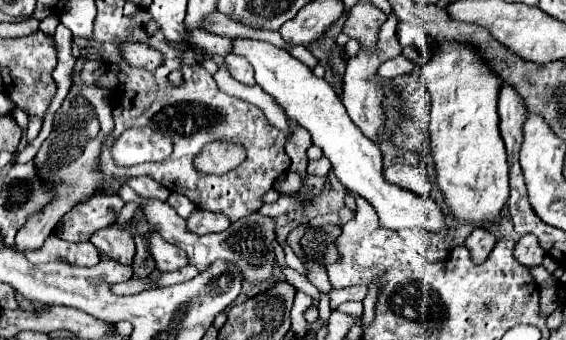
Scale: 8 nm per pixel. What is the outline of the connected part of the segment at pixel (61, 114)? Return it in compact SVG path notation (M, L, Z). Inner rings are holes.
M90 60L90 62L84 64L84 70L72 78L72 90L66 96L62 108L56 112L54 128L52 128L48 140L44 140L40 152L34 158L36 168L40 170L40 174L44 178L54 180L54 184L62 180L62 182L66 182L66 188L62 186L62 190L56 190L58 198L50 206L46 206L42 212L34 214L26 222L24 228L20 228L20 232L16 234L16 248L20 252L42 248L44 240L50 236L50 232L54 230L58 220L68 210L72 210L74 204L82 196L92 194L98 186L102 186L102 174L98 174L96 164L98 164L100 146L102 146L106 134L114 126L110 92L108 90L100 90L100 88L94 86L94 82L100 78L100 74L104 74L104 70L106 68L104 68L104 64L100 60Z

